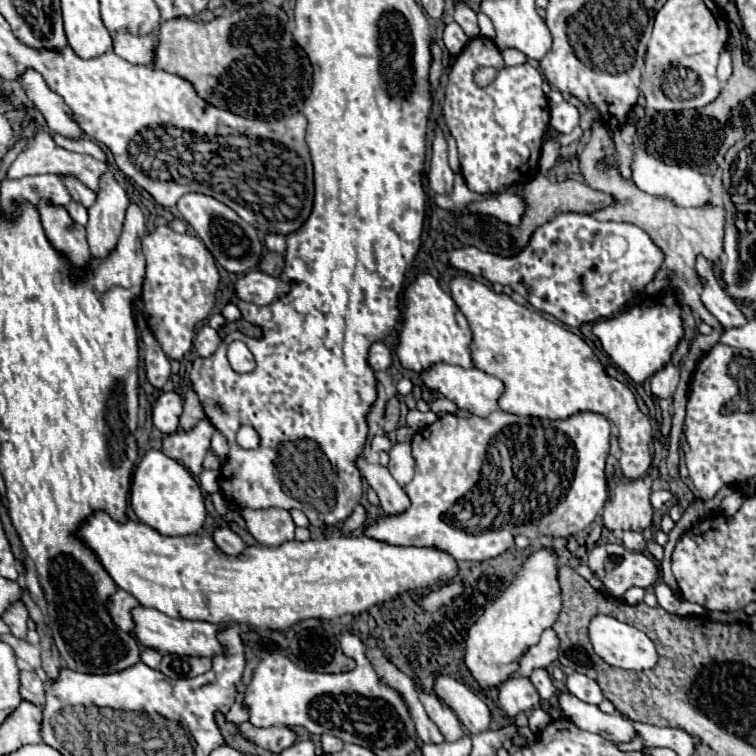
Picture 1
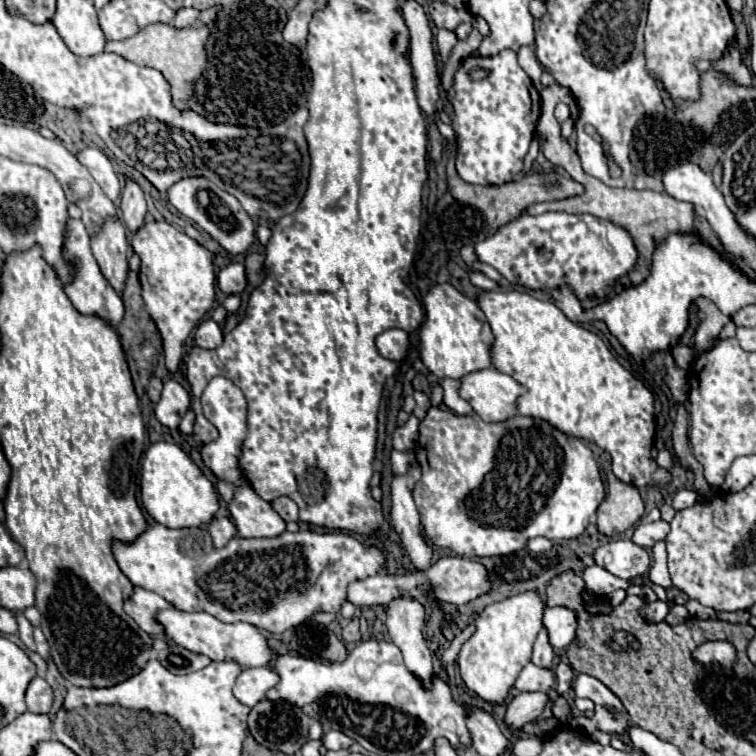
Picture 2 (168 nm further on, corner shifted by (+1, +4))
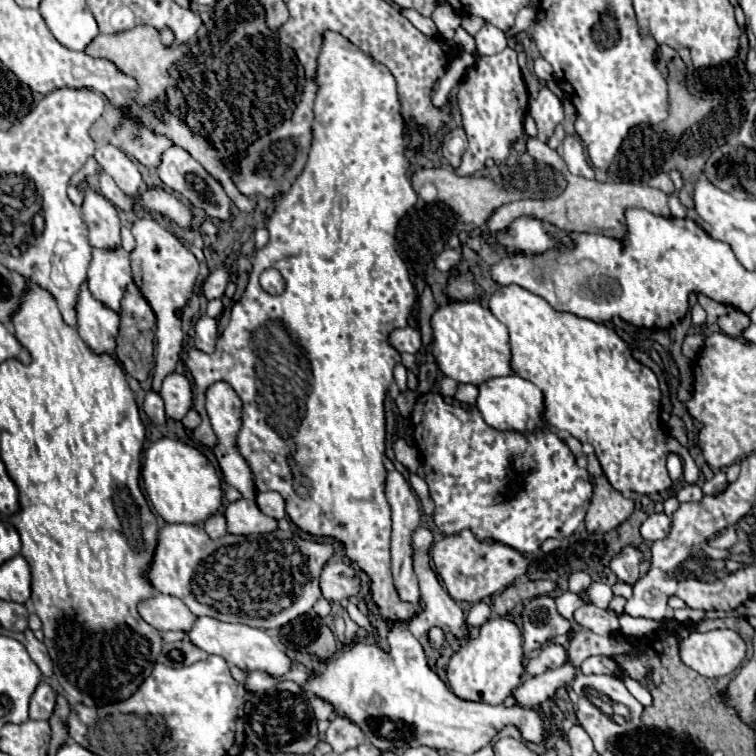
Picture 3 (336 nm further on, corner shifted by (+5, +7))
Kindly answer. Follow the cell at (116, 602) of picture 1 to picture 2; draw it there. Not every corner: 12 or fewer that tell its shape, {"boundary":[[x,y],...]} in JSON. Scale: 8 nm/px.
{"boundary":[[134,589],[124,611],[150,635],[162,635],[156,621],[162,609],[174,609],[160,595]]}

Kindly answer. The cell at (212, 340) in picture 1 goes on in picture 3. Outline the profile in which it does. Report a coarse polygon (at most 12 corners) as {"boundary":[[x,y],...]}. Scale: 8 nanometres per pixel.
{"boundary":[[202,316],[196,322],[194,346],[212,352],[218,338],[214,318]]}

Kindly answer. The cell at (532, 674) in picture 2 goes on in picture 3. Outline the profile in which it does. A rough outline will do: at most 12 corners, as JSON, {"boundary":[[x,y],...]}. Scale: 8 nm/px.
{"boundary":[[544,646],[526,662],[526,676],[538,676],[566,662],[562,646]]}

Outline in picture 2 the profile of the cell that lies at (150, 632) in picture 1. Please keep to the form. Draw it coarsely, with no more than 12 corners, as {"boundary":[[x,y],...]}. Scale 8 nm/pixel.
{"boundary":[[160,611],[166,635],[188,651],[240,667],[274,659],[248,623]]}

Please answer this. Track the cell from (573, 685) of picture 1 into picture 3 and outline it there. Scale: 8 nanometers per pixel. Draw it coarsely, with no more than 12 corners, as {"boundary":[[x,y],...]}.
{"boundary":[[578,672],[578,722],[598,754],[640,728],[644,706],[624,682]]}

